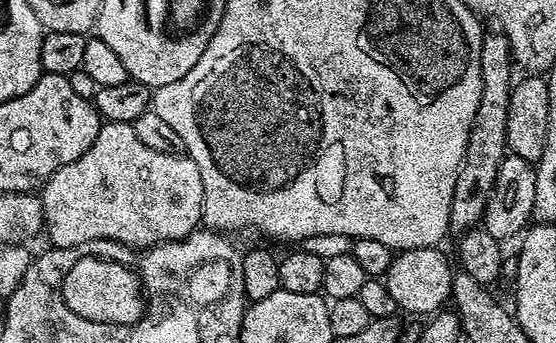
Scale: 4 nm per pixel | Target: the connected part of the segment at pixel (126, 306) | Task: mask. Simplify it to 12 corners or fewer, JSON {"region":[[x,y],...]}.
{"region":[[119,261],[70,265],[62,300],[124,327],[145,315],[141,280]]}

